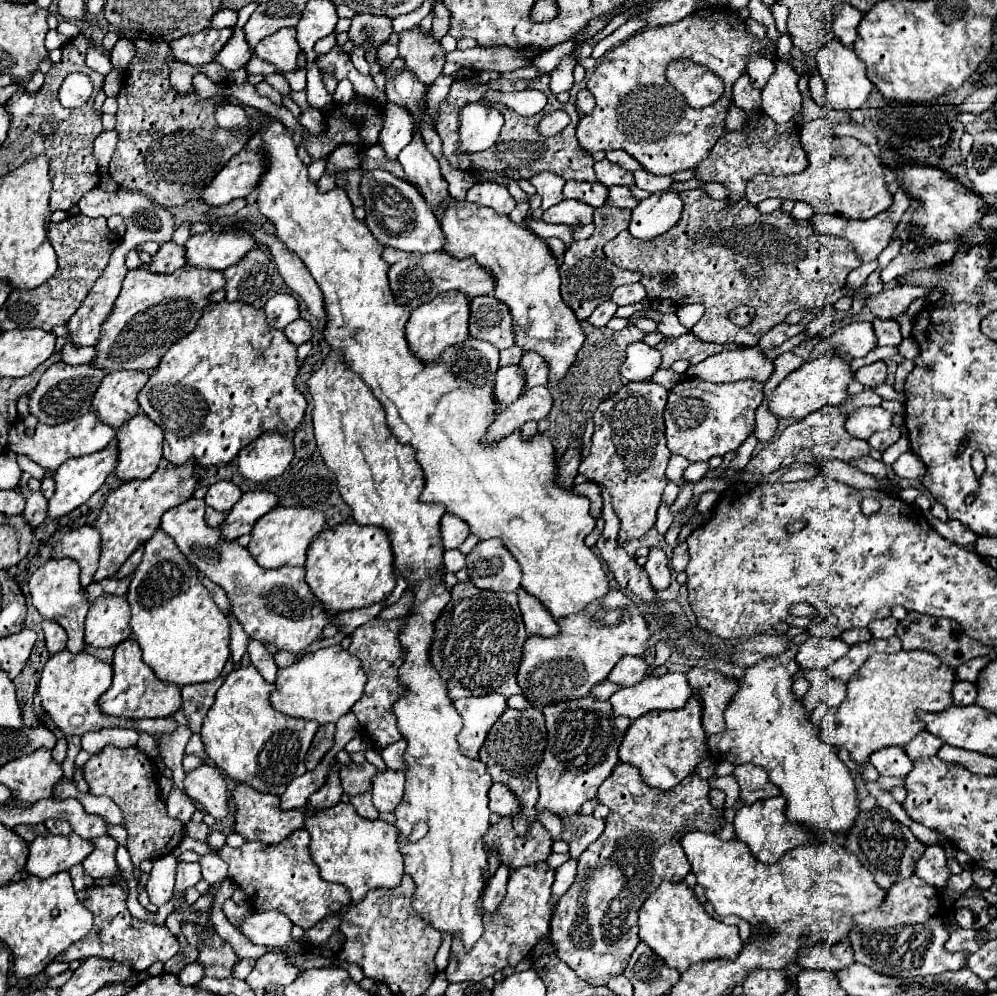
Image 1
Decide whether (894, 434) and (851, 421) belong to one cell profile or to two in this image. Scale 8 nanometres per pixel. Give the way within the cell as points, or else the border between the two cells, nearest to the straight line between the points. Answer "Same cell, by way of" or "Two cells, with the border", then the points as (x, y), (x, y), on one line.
Two cells, with the border (867, 440), (868, 438), (872, 437), (872, 434), (875, 434), (879, 431), (888, 430), (888, 428), (891, 428), (893, 426)

